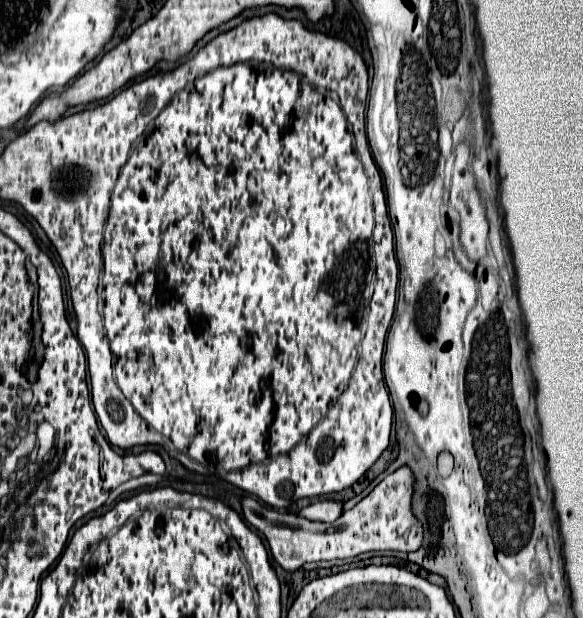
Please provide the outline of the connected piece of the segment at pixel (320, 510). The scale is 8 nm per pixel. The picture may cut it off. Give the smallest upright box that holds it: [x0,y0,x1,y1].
[299,500,341,522]

